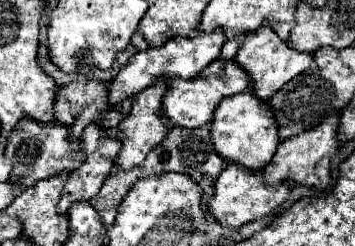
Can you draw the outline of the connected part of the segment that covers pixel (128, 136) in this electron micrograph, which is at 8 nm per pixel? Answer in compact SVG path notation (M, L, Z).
M150 86L150 90L142 90L142 94L136 94L132 100L130 114L116 128L106 130L106 138L116 138L122 142L122 148L116 156L116 166L120 170L132 170L132 168L140 166L140 162L146 158L146 154L168 134L166 122L162 122L162 118L158 118L158 102L162 98L162 90L166 90L166 86Z

